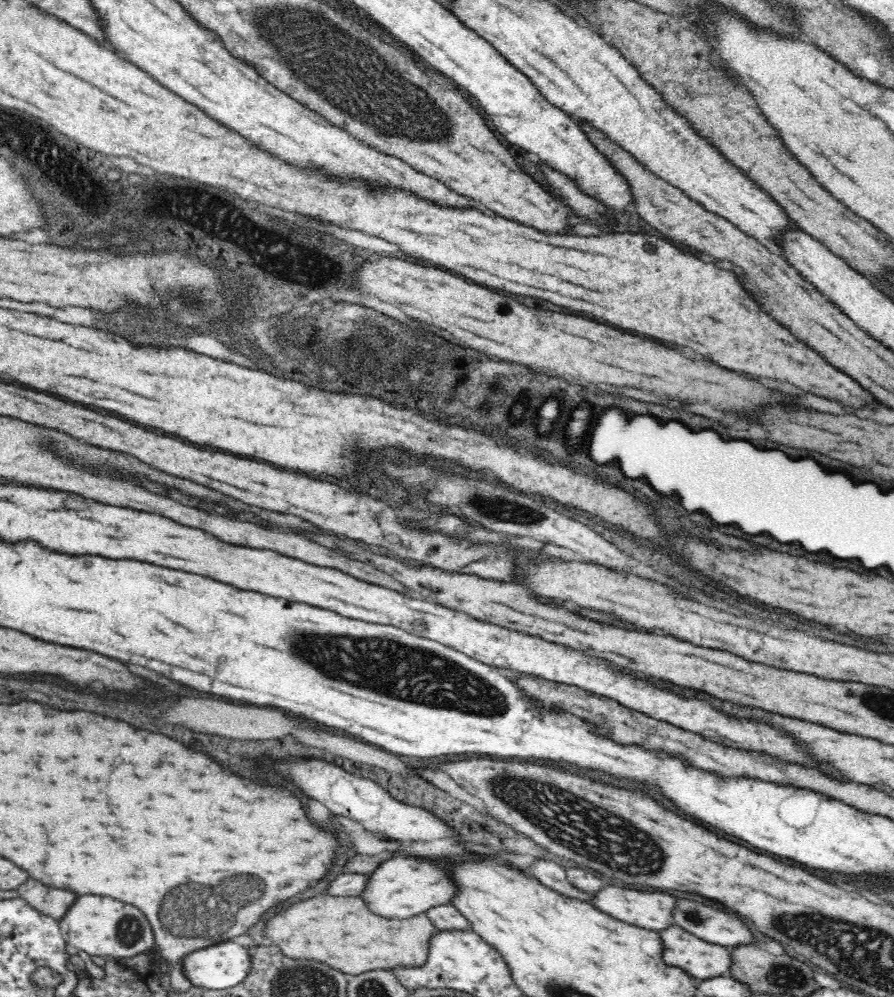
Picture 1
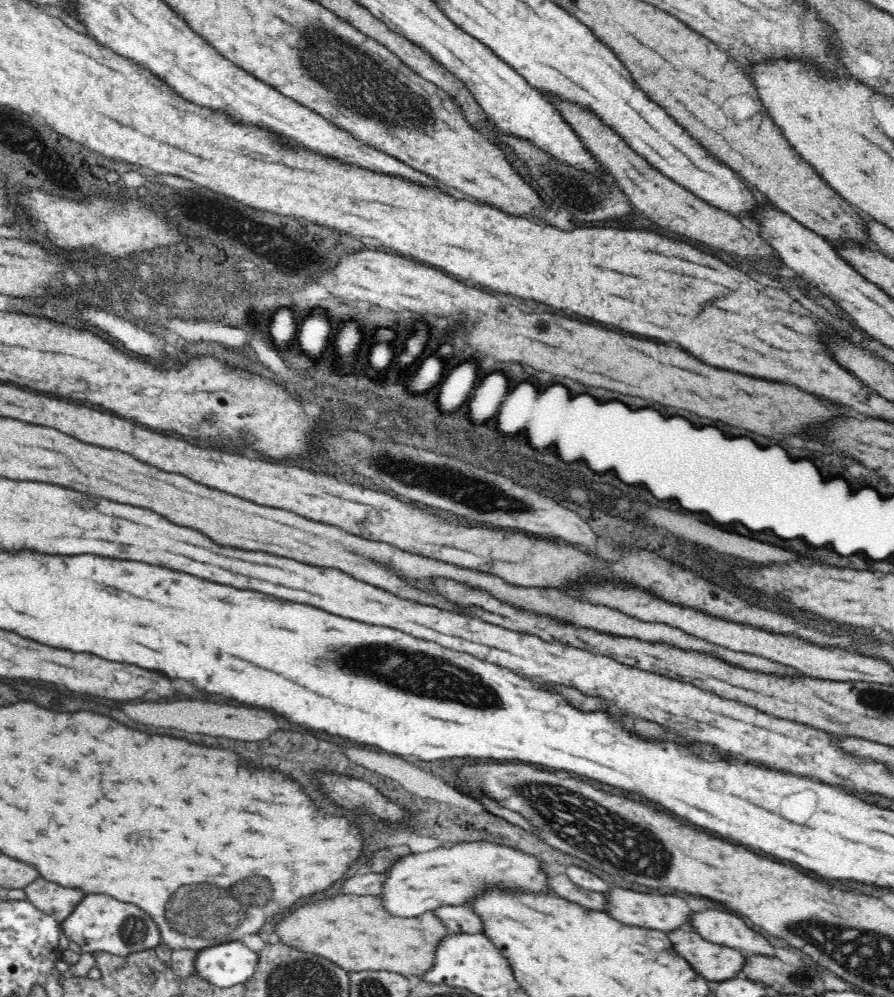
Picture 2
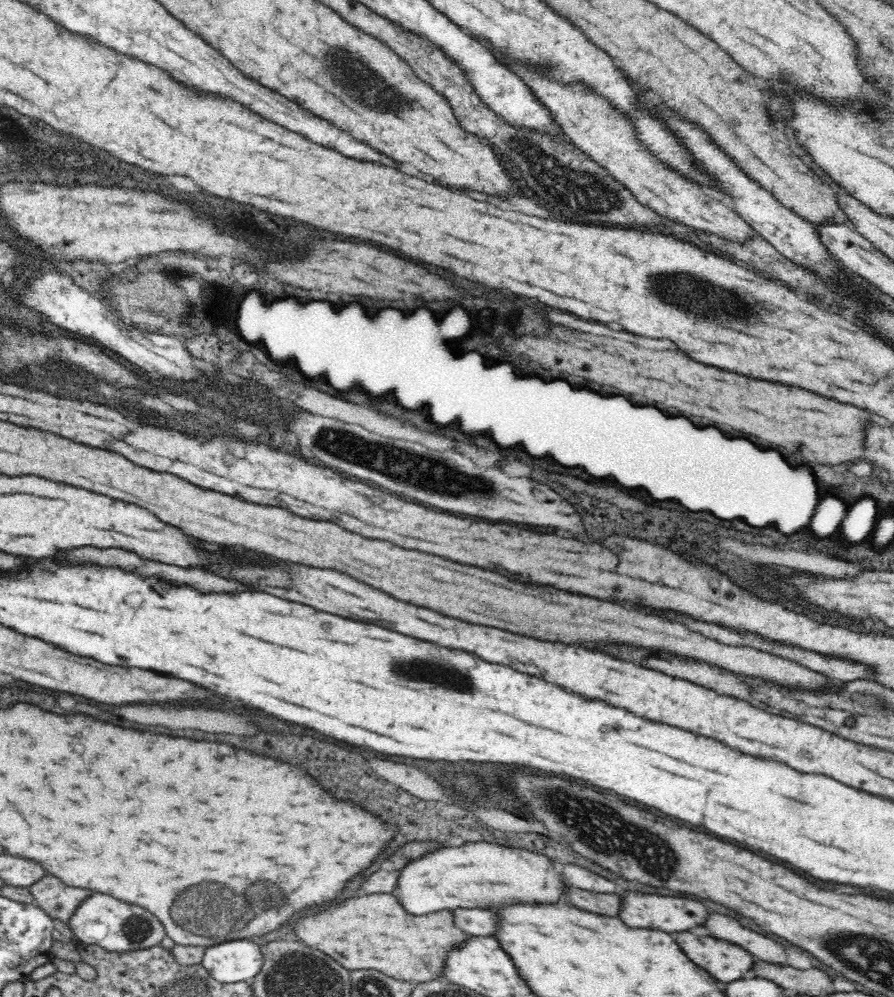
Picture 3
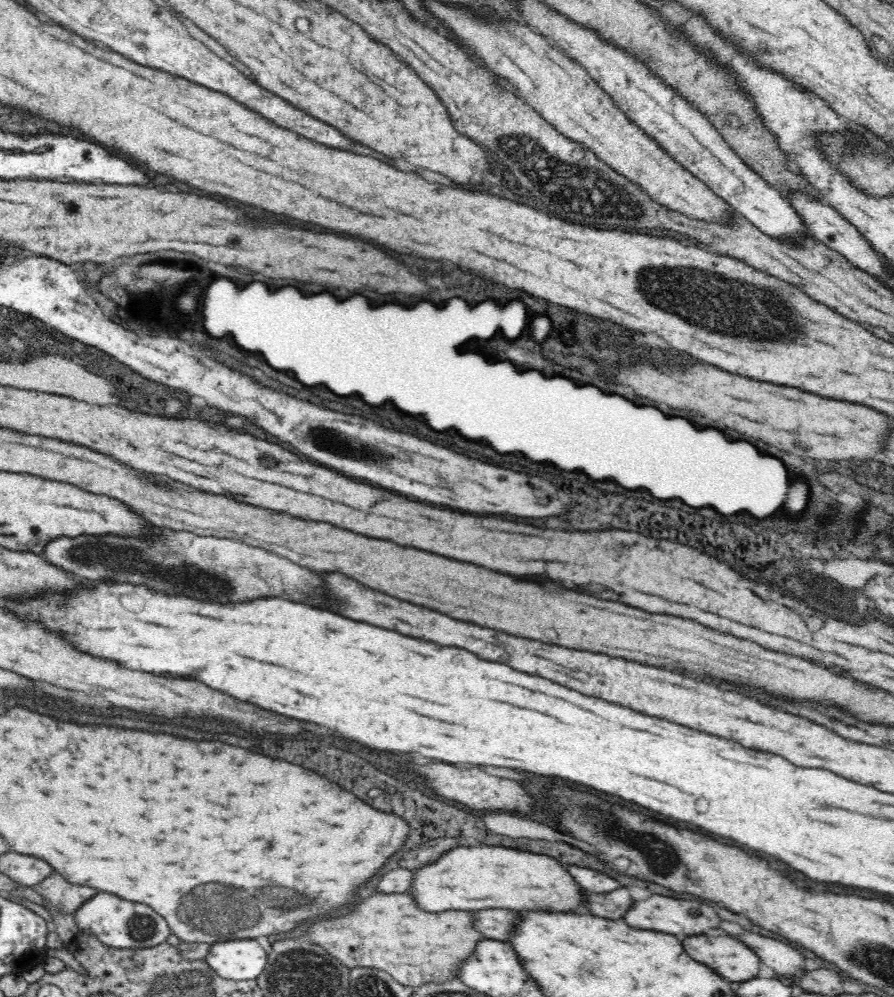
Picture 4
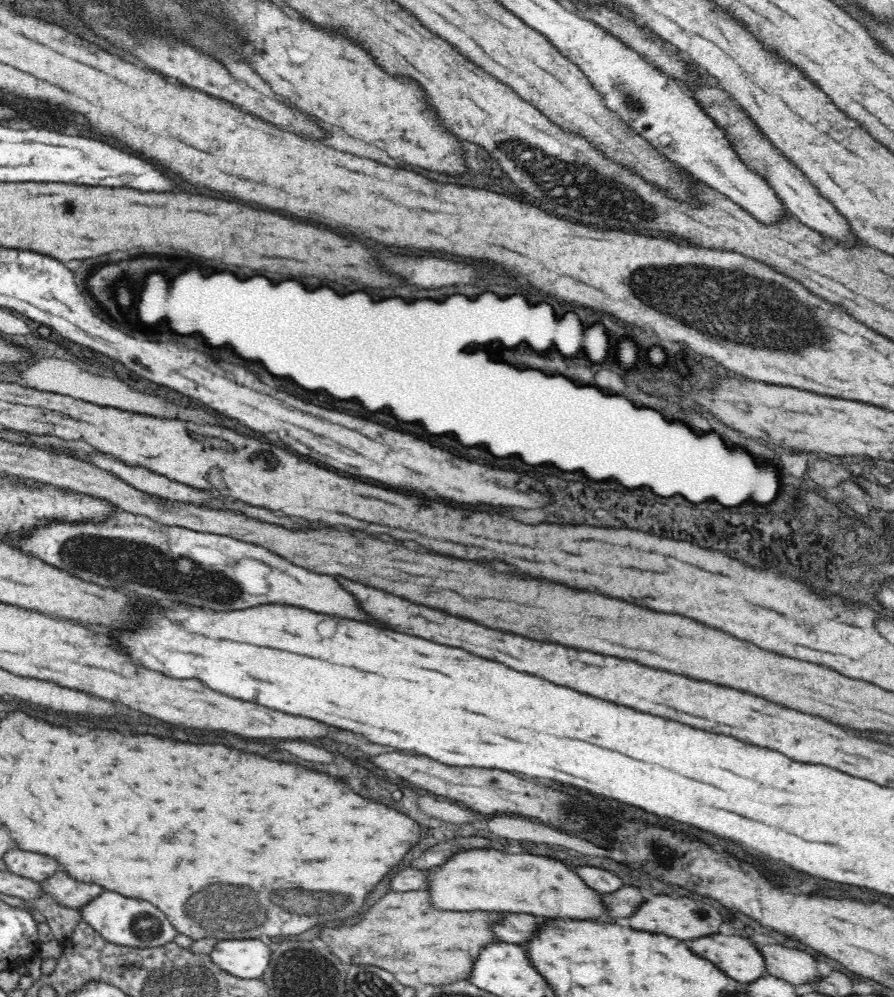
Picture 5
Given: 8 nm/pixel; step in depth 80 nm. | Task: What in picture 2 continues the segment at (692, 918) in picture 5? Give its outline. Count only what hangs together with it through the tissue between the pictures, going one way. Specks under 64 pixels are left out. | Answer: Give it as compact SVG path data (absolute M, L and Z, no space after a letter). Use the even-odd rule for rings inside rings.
M612 888L608 892L608 914L622 924L642 926L652 930L674 930L688 922L690 908L678 896L642 894L624 888Z

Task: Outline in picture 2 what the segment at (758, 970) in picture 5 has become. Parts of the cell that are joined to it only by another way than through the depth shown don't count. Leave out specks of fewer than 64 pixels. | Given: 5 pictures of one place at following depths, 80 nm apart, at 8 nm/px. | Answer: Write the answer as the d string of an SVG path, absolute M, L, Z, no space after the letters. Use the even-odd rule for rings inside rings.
M672 930L668 934L676 954L686 958L690 966L694 966L694 970L706 980L728 980L744 966L745 960L740 952L706 942L696 932Z

